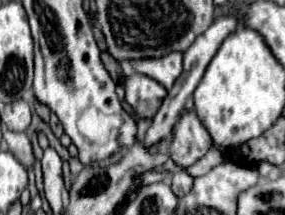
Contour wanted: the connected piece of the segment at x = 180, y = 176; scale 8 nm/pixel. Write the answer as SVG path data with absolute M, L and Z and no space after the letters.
M175 171L171 179L175 179L175 183L171 183L171 189L173 189L173 193L175 193L179 199L181 199L185 193L189 193L189 187L193 185L193 177L191 177L191 175L187 175L185 171Z

